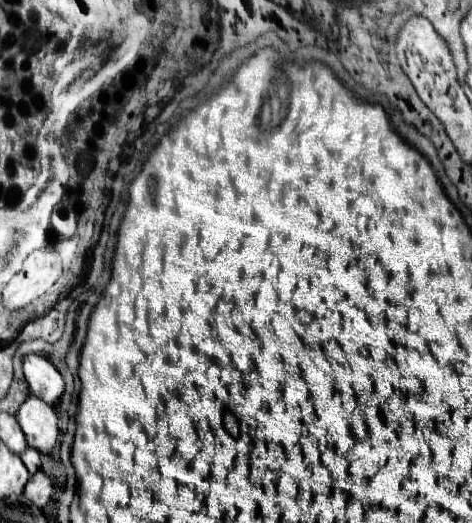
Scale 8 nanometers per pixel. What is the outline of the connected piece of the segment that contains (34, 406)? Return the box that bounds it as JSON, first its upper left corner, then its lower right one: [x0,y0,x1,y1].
[17,395,59,455]

